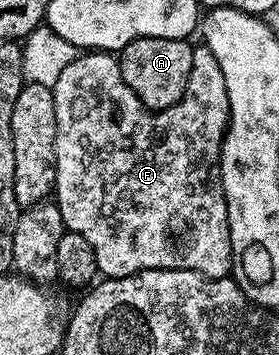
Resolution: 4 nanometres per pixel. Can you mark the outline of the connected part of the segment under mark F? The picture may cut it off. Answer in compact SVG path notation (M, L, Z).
M203 44L193 46L193 67L191 68L191 76L187 80L185 95L175 104L171 104L171 108L167 108L166 110L152 111L148 110L148 108L142 104L139 100L139 96L135 96L135 92L131 92L131 88L127 88L127 84L123 80L120 61L109 52L78 53L77 57L71 60L71 64L67 64L67 68L63 68L63 72L59 72L59 80L55 80L55 84L53 85L53 95L55 96L55 128L57 129L57 135L55 136L55 164L57 165L55 201L59 209L61 209L66 231L71 234L81 234L83 240L87 240L87 244L91 244L91 248L95 252L98 271L100 271L105 278L126 278L127 276L138 274L144 270L193 270L196 274L201 274L204 278L226 277L233 269L233 259L235 257L233 245L231 244L231 236L229 235L225 193L221 187L221 145L225 139L225 129L229 127L229 100L227 98L227 80L223 80L223 68L219 68L219 60L215 60L213 53Z

